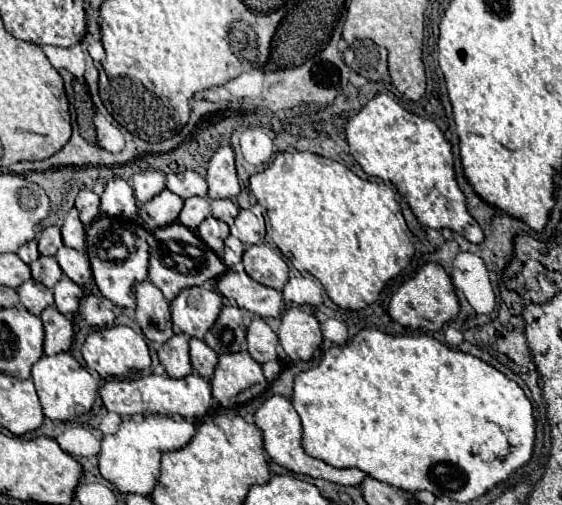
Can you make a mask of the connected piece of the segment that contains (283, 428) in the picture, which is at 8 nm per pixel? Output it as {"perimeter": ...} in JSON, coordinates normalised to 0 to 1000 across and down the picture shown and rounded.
{"perimeter":[[[486,782],[479,786],[457,814],[454,814],[454,842],[464,850],[468,857],[468,885],[475,893],[475,901],[500,925],[521,933],[521,937],[536,937],[536,941],[550,941],[560,949],[582,949],[593,952],[600,960],[628,960],[639,964],[642,952],[649,949],[649,937],[639,929],[596,929],[578,913],[568,913],[560,905],[550,905],[539,885],[536,885],[536,830],[528,822],[528,814],[521,810],[518,794],[500,786],[500,782]]]}

